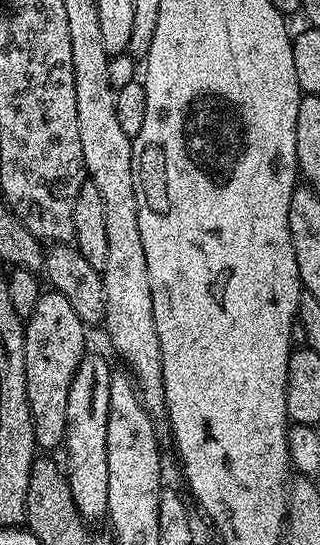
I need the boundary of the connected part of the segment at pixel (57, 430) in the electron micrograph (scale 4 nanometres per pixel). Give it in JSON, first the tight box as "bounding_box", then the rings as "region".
{"bounding_box":[25,289,88,447],"region":[[[54,289],[42,292],[37,307],[25,320],[25,382],[29,385],[29,410],[33,412],[33,433],[36,444],[59,447],[65,437],[69,385],[77,373],[87,347],[88,328],[77,317],[69,300]]]}

